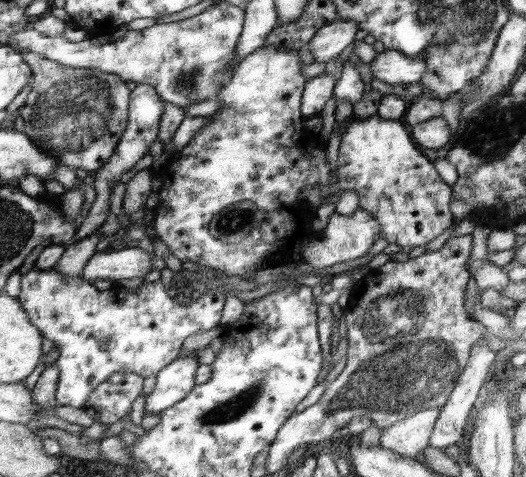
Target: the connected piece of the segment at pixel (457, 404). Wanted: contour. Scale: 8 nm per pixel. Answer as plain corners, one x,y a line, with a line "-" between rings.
484,337
474,344
470,354
470,360
465,371
459,376
458,383
455,384
454,390
451,391
450,399
447,400
447,404
443,405
443,408
440,410
440,415
434,424
433,432
430,436
430,445
435,448
444,450
447,446
457,444
465,436
463,430
467,427
470,418
469,413
474,408
473,404
477,402
479,389
485,384
487,373
491,371
491,365
493,365
496,358
496,352
491,350

